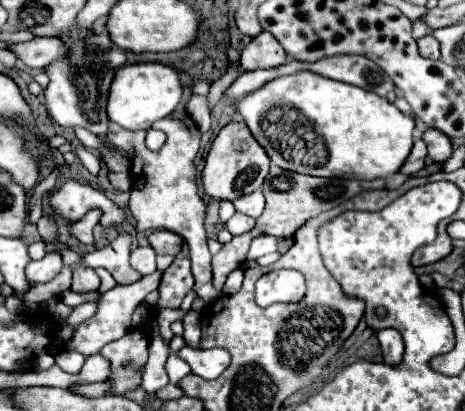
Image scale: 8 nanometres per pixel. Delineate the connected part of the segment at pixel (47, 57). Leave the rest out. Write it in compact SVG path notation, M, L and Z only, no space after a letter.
M33 38L31 42L15 44L11 50L31 68L47 68L51 62L69 58L69 46L59 38Z

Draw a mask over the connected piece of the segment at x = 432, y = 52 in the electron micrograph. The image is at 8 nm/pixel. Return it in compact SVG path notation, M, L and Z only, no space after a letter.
M433 36L419 38L417 44L419 44L419 52L421 52L421 56L425 56L425 58L433 58L433 60L439 58L439 44L437 44L437 40L435 40Z

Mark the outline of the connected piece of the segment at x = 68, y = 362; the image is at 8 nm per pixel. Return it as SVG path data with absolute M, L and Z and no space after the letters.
M61 350L55 358L55 362L61 366L61 370L67 374L79 374L79 370L85 364L85 356L77 350Z

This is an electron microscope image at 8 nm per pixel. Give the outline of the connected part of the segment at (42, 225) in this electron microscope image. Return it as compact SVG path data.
M53 216L51 218L41 218L37 222L37 228L39 228L41 238L45 238L47 242L57 242L57 226L53 222Z

